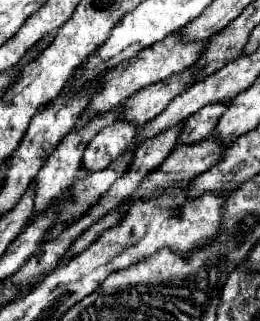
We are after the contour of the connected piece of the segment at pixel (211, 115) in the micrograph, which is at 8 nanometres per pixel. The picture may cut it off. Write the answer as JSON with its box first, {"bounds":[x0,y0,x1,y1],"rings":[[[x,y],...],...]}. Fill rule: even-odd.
{"bounds":[180,102,228,144],"rings":[[[216,102],[192,114],[184,124],[180,144],[194,144],[208,138],[216,128],[216,120],[220,120],[220,114],[224,114],[224,108],[228,108],[228,102]]]}

